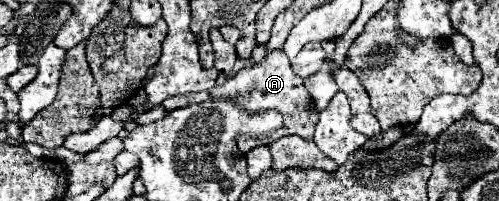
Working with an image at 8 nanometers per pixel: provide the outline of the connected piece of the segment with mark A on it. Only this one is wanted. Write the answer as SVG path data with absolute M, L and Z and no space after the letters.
M283 49L269 51L263 61L245 65L235 77L227 79L223 85L213 87L211 91L167 97L161 103L161 107L165 109L165 113L171 113L173 109L187 107L191 103L203 103L203 101L209 101L209 99L211 101L215 101L215 99L237 101L237 105L241 105L241 109L245 109L247 113L261 113L263 109L275 109L283 115L283 125L275 131L263 133L261 137L249 137L249 135L237 137L237 147L243 153L249 153L251 149L255 149L259 145L269 145L269 143L273 143L273 141L277 141L285 135L299 135L303 139L313 139L313 131L315 131L315 125L319 120L319 114L313 109L312 98L305 90L304 80L293 72L289 57L283 53Z

